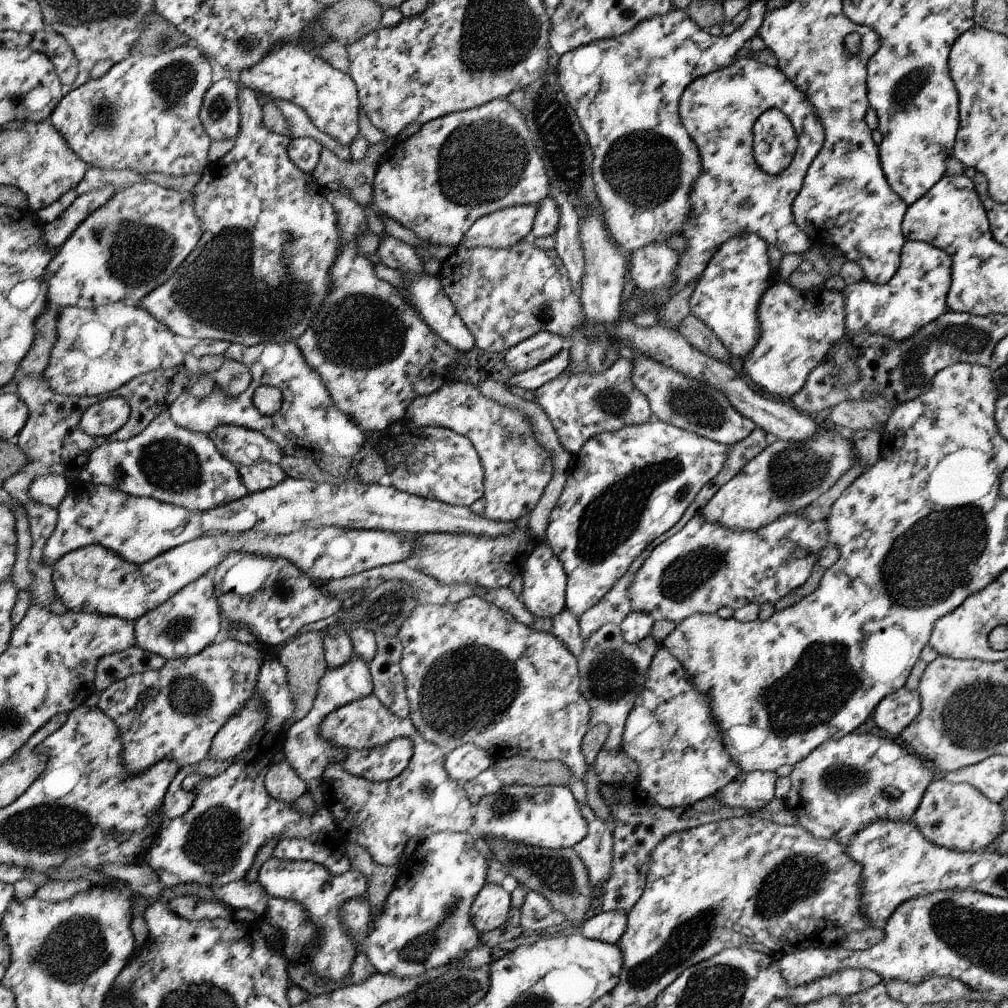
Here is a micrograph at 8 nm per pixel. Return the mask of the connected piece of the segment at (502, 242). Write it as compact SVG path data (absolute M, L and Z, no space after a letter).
M521 204L483 216L464 235L459 246L507 249L518 245L533 229L538 209L537 204Z

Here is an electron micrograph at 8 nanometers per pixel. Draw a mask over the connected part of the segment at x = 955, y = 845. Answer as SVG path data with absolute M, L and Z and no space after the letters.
M946 779L935 780L926 790L918 810L915 812L912 822L921 833L932 843L952 851L977 852L988 848L989 844L1005 830L1005 809L1002 804L988 800L979 789L968 783L954 784Z

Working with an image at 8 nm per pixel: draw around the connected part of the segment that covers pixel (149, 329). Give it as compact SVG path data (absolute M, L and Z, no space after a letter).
M118 301L85 309L81 306L66 307L59 318L59 339L54 347L46 380L56 392L68 396L107 396L137 376L150 371L168 370L183 365L184 353L176 345L175 333L166 328L151 313L138 304Z

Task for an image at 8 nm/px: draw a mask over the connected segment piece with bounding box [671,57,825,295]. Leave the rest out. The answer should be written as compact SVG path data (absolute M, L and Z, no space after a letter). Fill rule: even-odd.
M739 58L727 67L711 72L696 79L696 84L684 93L684 100L679 100L679 116L684 116L684 126L692 132L692 140L700 144L700 156L704 156L704 172L696 179L696 192L689 200L689 219L683 224L681 235L686 246L679 254L679 267L675 270L675 283L671 294L676 295L694 283L707 268L718 247L732 236L740 233L756 233L768 244L774 244L784 253L803 253L810 247L808 237L795 223L794 200L803 188L807 171L810 170L816 155L823 148L825 132L820 119L815 114L811 102L797 90L795 84L776 66L771 67L754 58ZM770 109L780 110L786 116L796 134L796 149L788 168L777 175L769 175L759 167L754 155L754 126L760 116Z

